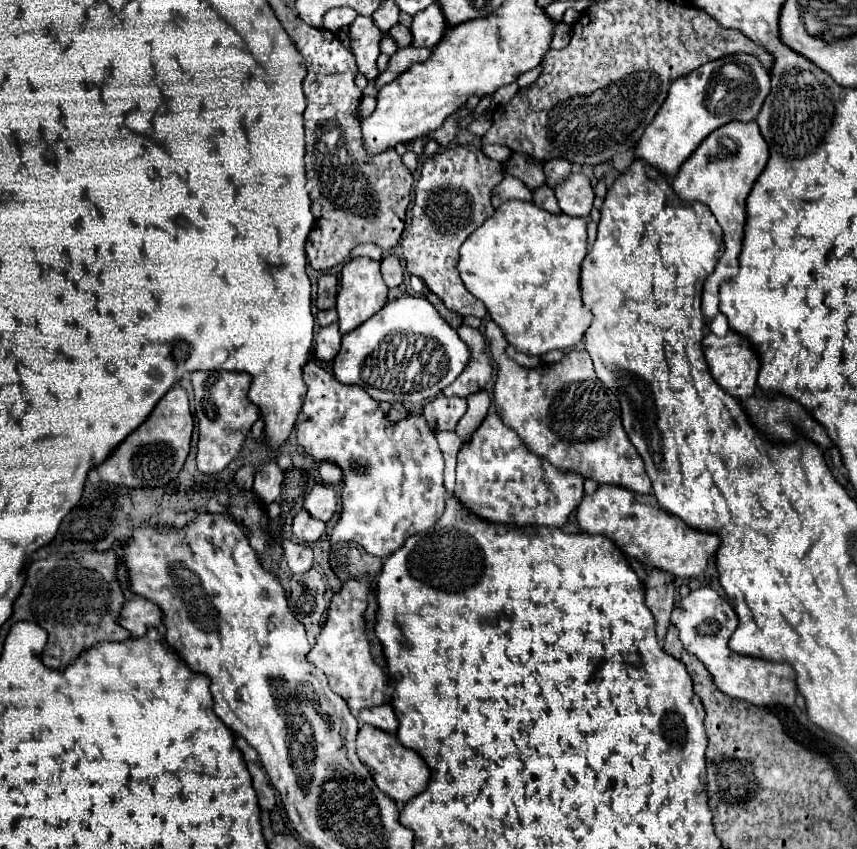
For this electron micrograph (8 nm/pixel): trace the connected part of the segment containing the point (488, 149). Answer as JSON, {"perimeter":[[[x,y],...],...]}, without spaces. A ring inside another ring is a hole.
{"perimeter":[[[482,144],[482,152],[486,156],[490,156],[492,160],[498,160],[500,164],[506,164],[506,160],[510,160],[510,156],[514,156],[512,148],[506,148],[500,144]]]}

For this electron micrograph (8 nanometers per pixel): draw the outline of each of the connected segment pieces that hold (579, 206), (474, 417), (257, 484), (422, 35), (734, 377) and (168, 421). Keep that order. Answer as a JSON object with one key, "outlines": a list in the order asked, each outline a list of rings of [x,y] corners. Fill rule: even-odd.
{"outlines":[[[[582,172],[570,174],[558,188],[556,198],[564,214],[588,218],[594,202],[594,190],[590,186],[590,178]]],[[[482,390],[482,392],[476,392],[474,396],[470,396],[470,398],[466,398],[468,400],[468,410],[466,410],[466,414],[460,418],[460,422],[458,422],[458,426],[456,426],[456,434],[464,440],[464,442],[468,442],[470,440],[470,436],[472,436],[472,432],[482,424],[482,420],[486,418],[486,414],[488,414],[488,408],[490,408],[490,394],[486,392],[486,390]]],[[[272,460],[268,464],[264,464],[262,470],[256,472],[254,476],[254,494],[264,502],[264,504],[270,504],[278,498],[280,494],[280,486],[282,486],[282,478],[284,478],[284,472],[278,468],[278,464]]],[[[436,2],[430,4],[428,8],[420,10],[414,20],[412,20],[412,46],[422,46],[422,48],[434,48],[446,34],[446,18],[442,12],[442,6]]],[[[708,332],[702,340],[702,348],[704,348],[704,356],[706,356],[706,362],[708,362],[710,374],[722,390],[726,390],[730,396],[734,396],[738,400],[744,400],[744,398],[754,394],[760,360],[758,360],[758,354],[750,348],[750,344],[742,336],[728,332],[728,336],[718,338],[716,334]]],[[[174,386],[154,408],[148,420],[136,428],[98,468],[96,472],[104,482],[128,486],[128,488],[148,488],[148,486],[162,486],[174,480],[184,460],[190,452],[190,438],[192,438],[194,418],[190,412],[188,394],[182,386]]]]}

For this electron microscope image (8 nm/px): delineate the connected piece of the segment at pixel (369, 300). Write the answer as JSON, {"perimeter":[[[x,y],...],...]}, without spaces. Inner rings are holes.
{"perimeter":[[[352,258],[344,264],[340,272],[340,290],[338,290],[338,326],[340,334],[348,334],[354,328],[358,328],[362,322],[366,322],[370,316],[374,316],[386,302],[388,302],[388,288],[382,282],[380,276],[380,262],[370,258]]]}

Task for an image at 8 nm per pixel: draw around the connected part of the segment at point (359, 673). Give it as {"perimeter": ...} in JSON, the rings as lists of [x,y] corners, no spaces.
{"perimeter":[[[366,576],[346,580],[340,592],[332,596],[316,644],[308,652],[308,660],[328,676],[330,688],[346,700],[352,712],[360,712],[366,706],[378,706],[390,700],[394,692],[388,682],[388,672],[380,668],[372,658],[370,644],[364,630],[366,628],[364,612],[368,608],[370,592],[372,592],[372,582]]]}

